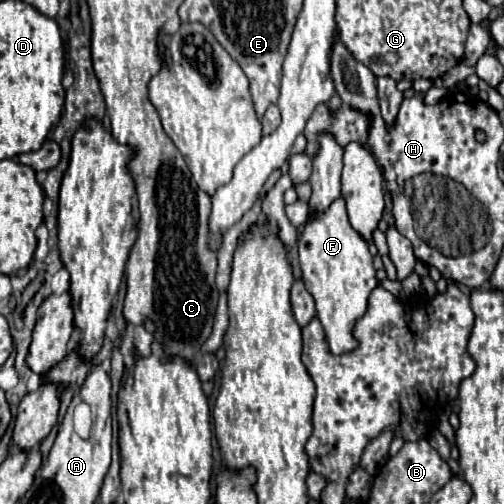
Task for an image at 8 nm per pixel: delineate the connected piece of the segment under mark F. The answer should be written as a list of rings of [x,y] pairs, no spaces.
[[[337,199],[329,211],[309,219],[299,239],[299,263],[303,271],[303,283],[315,299],[317,319],[321,321],[327,337],[329,351],[333,355],[345,355],[359,347],[353,335],[355,323],[365,315],[371,291],[379,285],[375,267],[369,255],[369,245],[357,231],[353,231],[343,199]]]

